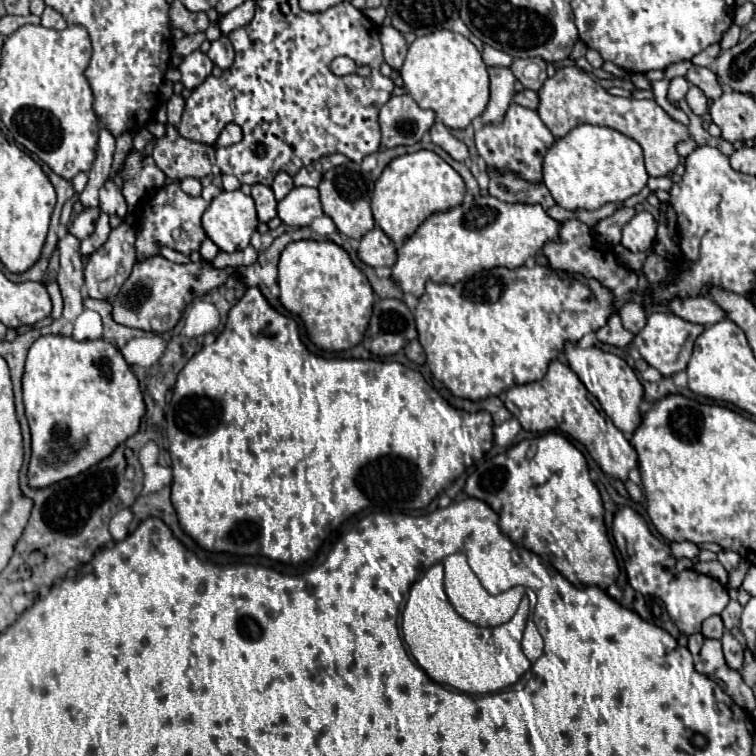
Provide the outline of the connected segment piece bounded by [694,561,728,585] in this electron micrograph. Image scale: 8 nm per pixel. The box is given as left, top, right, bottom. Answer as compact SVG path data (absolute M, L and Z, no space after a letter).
M698 561L696 565L694 565L694 569L698 571L698 573L702 573L702 575L710 575L712 579L718 579L722 585L726 585L726 581L728 581L728 571L718 563L718 561Z

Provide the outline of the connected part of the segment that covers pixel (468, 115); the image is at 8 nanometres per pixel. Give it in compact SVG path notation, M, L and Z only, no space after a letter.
M442 29L442 31L434 31L434 33L418 37L408 49L408 55L406 55L406 61L402 65L400 75L404 79L404 87L406 87L408 95L422 109L432 109L436 113L436 117L450 129L466 129L472 123L472 119L480 117L486 109L486 103L488 103L486 63L482 61L480 51L464 35Z

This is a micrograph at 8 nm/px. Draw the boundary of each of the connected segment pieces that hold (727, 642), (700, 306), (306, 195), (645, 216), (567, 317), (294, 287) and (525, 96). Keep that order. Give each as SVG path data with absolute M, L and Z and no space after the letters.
M728 631L724 633L724 637L720 641L722 641L722 647L724 647L724 657L726 657L728 667L738 671L744 663L744 647Z
M696 295L696 297L674 297L666 305L674 315L690 321L690 323L700 323L700 325L714 325L724 319L724 311L706 295Z
M294 187L282 201L278 201L278 217L290 227L310 225L322 215L318 189Z
M640 211L622 227L622 245L632 253L650 251L656 239L656 221L648 211Z
M534 265L518 269L494 267L490 269L490 275L476 273L474 277L462 279L454 285L428 281L424 295L418 299L414 319L418 341L426 353L426 365L432 375L456 397L484 399L514 385L542 379L548 363L562 353L566 341L580 341L586 333L600 329L612 313L612 297L598 281L582 275L572 279L550 267Z
M314 239L288 243L278 263L278 285L280 303L304 321L308 337L316 347L342 351L360 343L372 315L374 291L344 247Z
M522 89L514 95L514 103L522 105L522 107L528 107L528 109L536 109L538 107L538 95L536 95L536 91Z

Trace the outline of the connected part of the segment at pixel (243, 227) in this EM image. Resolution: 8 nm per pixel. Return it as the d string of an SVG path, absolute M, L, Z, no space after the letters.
M222 191L202 215L202 229L226 253L246 249L256 225L254 201L242 191Z

